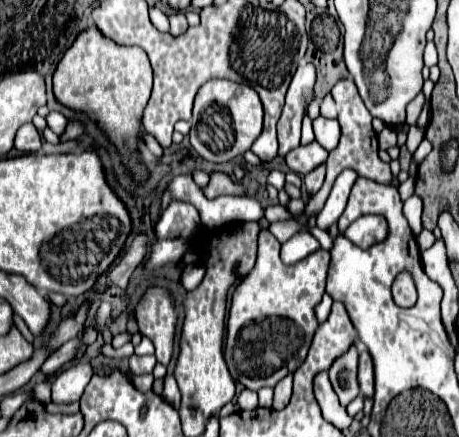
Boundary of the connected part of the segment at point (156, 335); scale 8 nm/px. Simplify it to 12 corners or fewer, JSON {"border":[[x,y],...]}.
{"border":[[149,288],[135,312],[159,364],[173,352],[177,312],[169,292]]}

